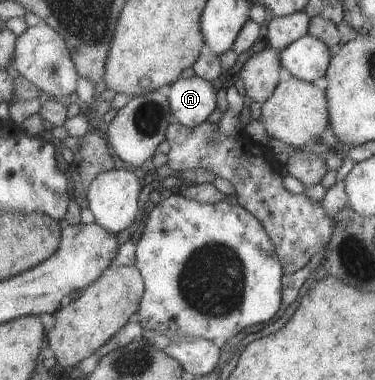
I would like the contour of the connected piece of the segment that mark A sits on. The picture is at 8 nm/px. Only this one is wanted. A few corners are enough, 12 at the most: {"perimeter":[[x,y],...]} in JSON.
{"perimeter":[[192,75],[166,87],[170,112],[183,127],[216,108],[211,81]]}

